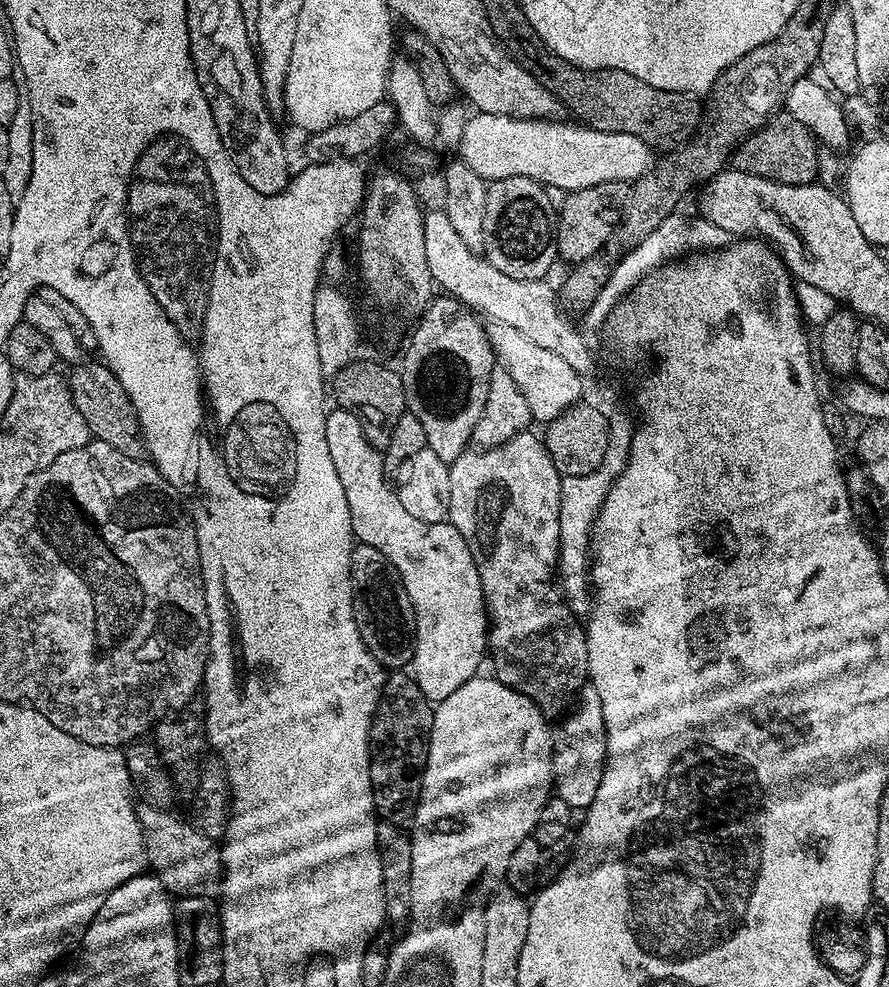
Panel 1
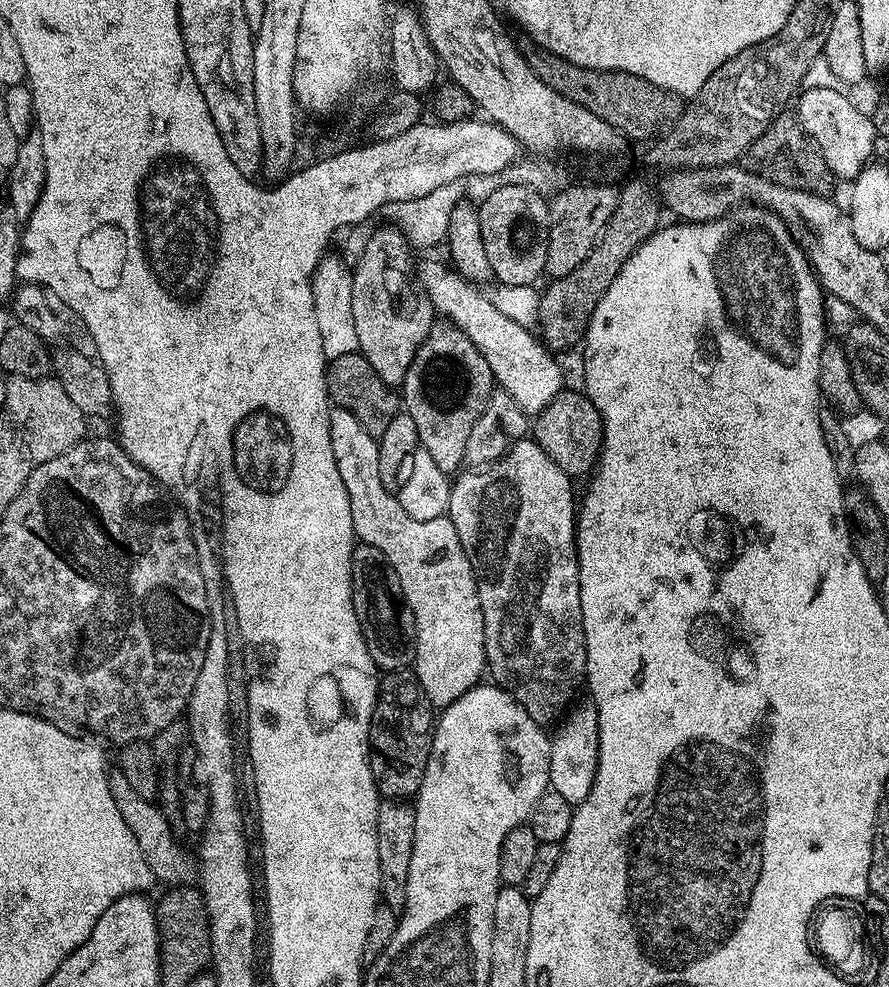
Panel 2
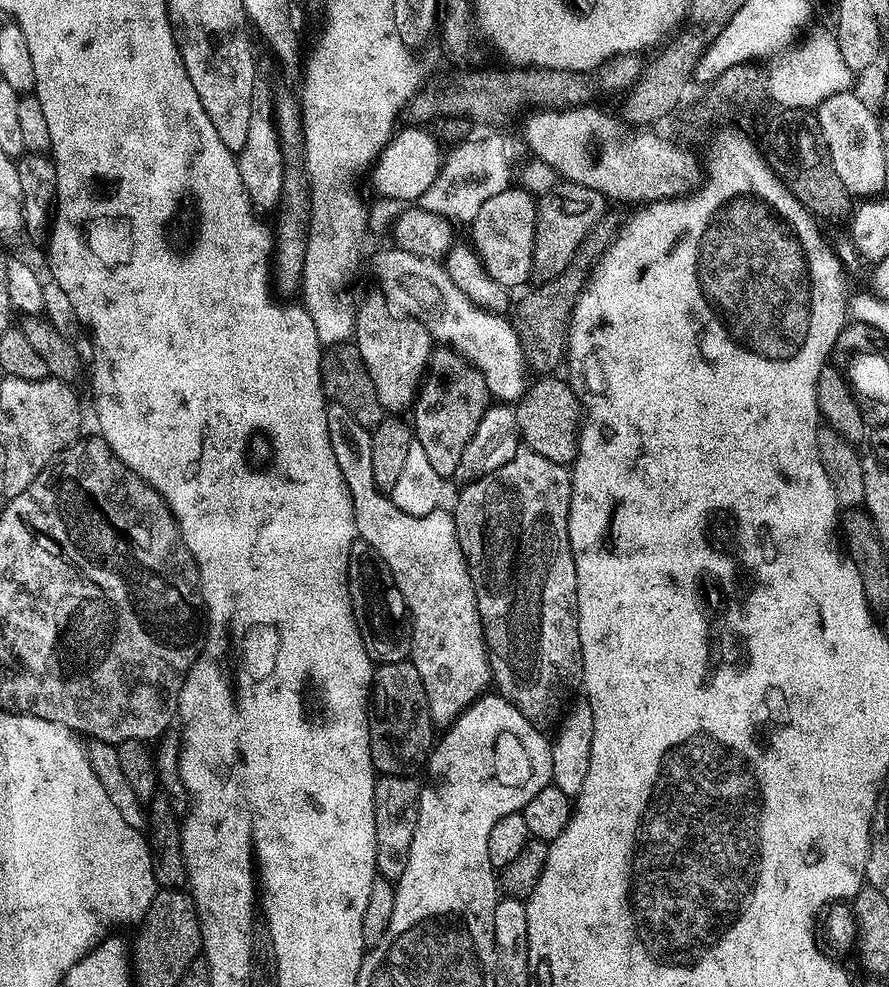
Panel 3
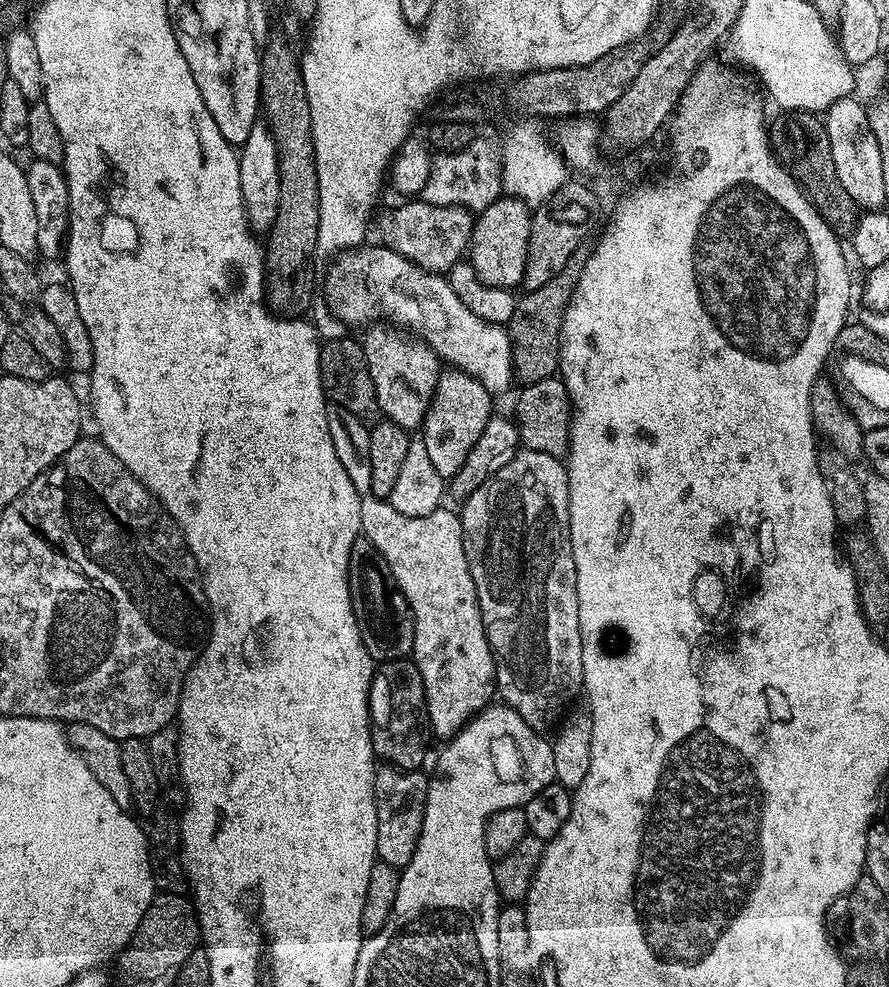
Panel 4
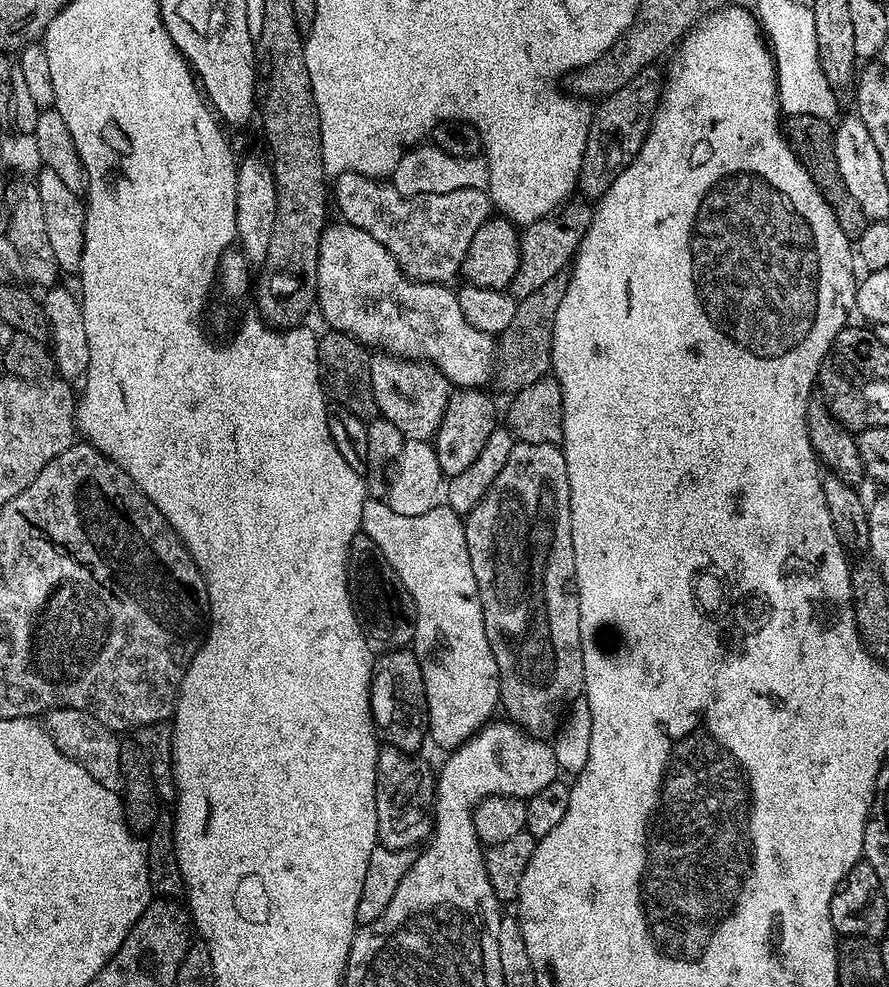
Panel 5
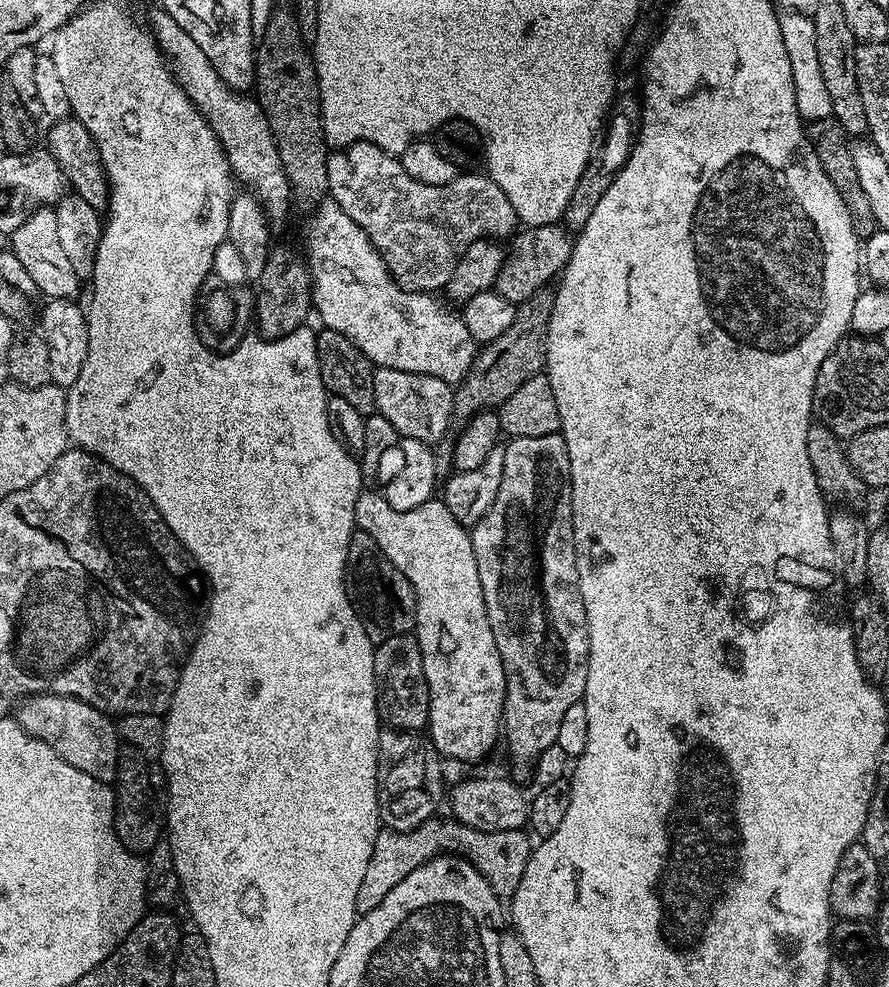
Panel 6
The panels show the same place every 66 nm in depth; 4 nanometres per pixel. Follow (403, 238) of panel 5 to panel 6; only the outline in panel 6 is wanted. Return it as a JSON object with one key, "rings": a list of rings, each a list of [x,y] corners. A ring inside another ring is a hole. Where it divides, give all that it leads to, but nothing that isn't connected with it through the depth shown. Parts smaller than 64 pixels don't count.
{"rings":[[[350,144],[328,157],[328,191],[366,230],[390,274],[406,292],[443,289],[456,261],[475,240],[511,237],[518,219],[510,198],[487,174],[460,174],[445,184],[427,184],[410,176],[401,161],[376,144]]]}

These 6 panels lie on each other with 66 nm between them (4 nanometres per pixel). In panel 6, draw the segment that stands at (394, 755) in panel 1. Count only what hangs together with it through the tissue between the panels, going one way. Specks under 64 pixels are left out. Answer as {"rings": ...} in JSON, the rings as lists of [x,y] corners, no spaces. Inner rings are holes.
{"rings":[[[403,632],[379,641],[374,648],[374,670],[381,717],[391,727],[401,730],[423,729],[428,723],[430,690],[422,666],[422,650],[415,635]]]}

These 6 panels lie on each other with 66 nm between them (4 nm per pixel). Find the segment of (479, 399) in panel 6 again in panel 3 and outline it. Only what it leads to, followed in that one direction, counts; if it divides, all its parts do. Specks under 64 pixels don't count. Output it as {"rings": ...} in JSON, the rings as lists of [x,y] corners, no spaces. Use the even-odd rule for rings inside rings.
{"rings":[[[620,210],[605,211],[604,217],[596,223],[594,230],[586,234],[582,246],[574,254],[570,266],[562,274],[544,284],[536,284],[533,292],[528,292],[516,308],[514,323],[520,344],[524,347],[527,367],[536,374],[552,374],[556,367],[563,365],[568,351],[568,325],[572,323],[572,312],[576,309],[578,298],[583,294],[590,279],[590,273],[604,259],[608,248],[620,236],[625,225],[624,214]]]}

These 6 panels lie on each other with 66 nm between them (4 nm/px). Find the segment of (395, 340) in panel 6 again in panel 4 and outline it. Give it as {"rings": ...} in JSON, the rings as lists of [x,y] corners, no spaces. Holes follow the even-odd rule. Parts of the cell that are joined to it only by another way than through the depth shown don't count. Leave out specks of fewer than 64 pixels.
{"rings":[[[357,246],[335,257],[337,266],[329,270],[326,284],[326,303],[332,315],[343,320],[345,325],[364,326],[376,311],[380,311],[389,316],[384,318],[393,325],[415,334],[431,346],[445,365],[478,378],[488,392],[499,394],[514,384],[512,339],[501,325],[470,314],[441,273],[420,268],[393,248],[368,247]]]}

